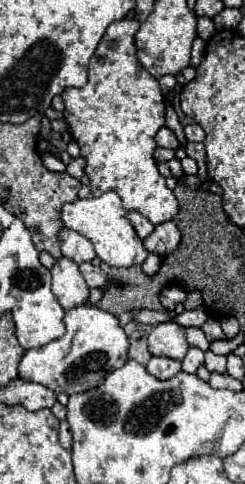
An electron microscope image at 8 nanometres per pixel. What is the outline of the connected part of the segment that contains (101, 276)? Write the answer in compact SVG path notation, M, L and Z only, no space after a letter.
M82 262L78 268L90 288L106 288L108 286L108 278L98 266L92 266L90 262Z

